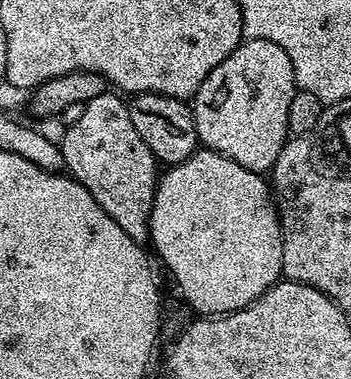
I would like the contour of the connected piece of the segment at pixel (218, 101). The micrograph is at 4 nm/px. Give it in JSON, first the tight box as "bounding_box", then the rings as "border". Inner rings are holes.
{"bounding_box":[192,38,295,171],"border":[[[246,38],[212,71],[194,94],[192,109],[199,143],[220,156],[228,156],[228,160],[236,160],[236,164],[249,170],[273,171],[282,146],[288,141],[288,108],[292,105],[295,89],[294,69],[292,60],[288,60],[288,52],[284,52],[280,44],[272,44],[272,40]]]}

